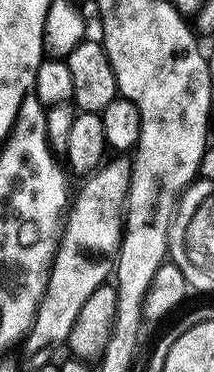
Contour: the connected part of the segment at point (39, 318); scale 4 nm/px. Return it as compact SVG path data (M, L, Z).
M107 159L93 174L85 177L86 185L78 192L78 197L73 197L68 208L68 215L64 220L64 227L60 232L60 243L52 257L52 263L48 271L46 288L43 290L42 300L38 303L38 308L34 312L34 319L30 323L29 331L24 336L26 342L26 352L30 356L38 356L41 352L46 352L49 348L54 348L57 344L65 345L70 339L72 322L80 314L84 302L88 302L88 297L92 290L96 290L102 284L111 279L116 268L118 250L122 246L122 234L124 231L124 213L126 211L126 190L124 183L130 179L131 161Z

